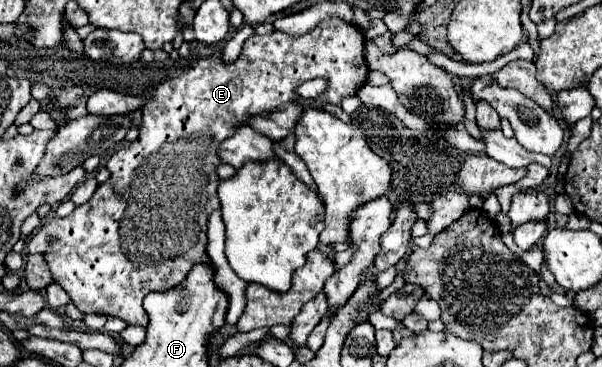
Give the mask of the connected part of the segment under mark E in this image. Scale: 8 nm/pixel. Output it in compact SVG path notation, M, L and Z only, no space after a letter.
M327 19L301 37L291 37L281 31L263 37L253 35L245 41L243 53L235 63L225 65L221 61L221 53L217 53L209 59L201 59L193 69L181 73L179 77L163 81L155 87L143 109L139 137L107 161L107 169L111 171L109 181L99 185L93 197L71 215L49 219L29 239L29 253L41 253L45 257L53 281L65 289L79 311L113 315L123 319L127 325L147 327L147 313L141 307L143 297L151 291L161 293L173 289L187 277L187 271L195 263L205 263L209 259L207 219L215 209L219 209L219 177L215 167L221 163L217 157L221 141L231 137L233 131L247 121L247 117L269 113L289 101L299 101L295 89L303 81L317 77L329 81L329 89L315 99L315 105L337 105L345 95L355 95L367 81L363 51L365 39L361 29L341 19Z

